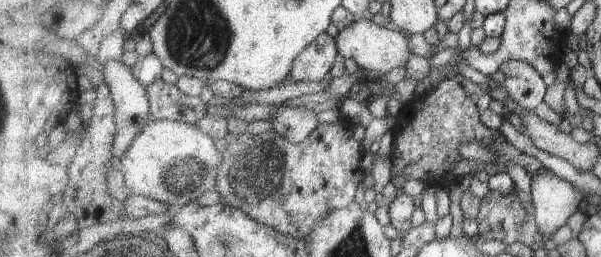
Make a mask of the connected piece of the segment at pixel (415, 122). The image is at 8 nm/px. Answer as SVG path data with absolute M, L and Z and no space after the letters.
M456 78L444 80L442 83L440 83L435 89L423 94L422 96L415 96L412 98L411 101L407 102L405 104L405 108L402 110L402 113L399 115L398 120L396 122L396 126L391 130L391 135L395 137L395 144L397 144L397 148L395 148L395 152L393 152L391 158L392 158L392 168L391 168L391 174L392 178L395 178L395 176L403 176L405 180L411 180L411 179L422 179L425 180L427 183L433 183L437 186L450 186L452 183L457 183L460 179L463 178L463 176L471 175L472 171L476 169L476 165L480 165L483 162L465 162L465 158L459 157L459 152L461 150L461 146L464 144L467 144L470 140L479 140L479 142L484 142L484 144L489 147L492 151L496 153L496 160L493 160L493 164L495 164L495 161L497 162L497 165L503 165L503 164L519 164L519 166L524 167L527 170L527 173L530 174L531 177L535 176L537 172L541 172L545 166L537 160L537 158L533 158L531 156L528 156L526 153L524 154L521 152L521 150L517 150L515 146L511 145L511 142L507 142L507 138L501 134L501 132L487 128L483 122L481 122L481 114L482 112L479 111L479 108L477 108L477 104L475 103L476 100L474 97L469 96L467 92L465 92L465 88L463 88L463 84L459 82Z

